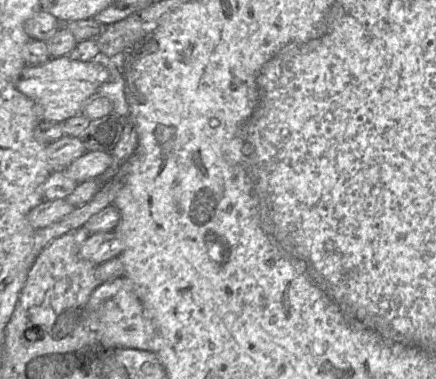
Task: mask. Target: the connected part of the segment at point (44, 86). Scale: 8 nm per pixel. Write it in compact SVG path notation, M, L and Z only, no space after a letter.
M69 56L50 58L40 65L26 65L17 81L17 89L33 100L38 106L41 121L64 122L66 119L81 114L85 104L96 95L99 86L109 79L109 71L102 63L101 56L97 60L83 62L73 60Z

